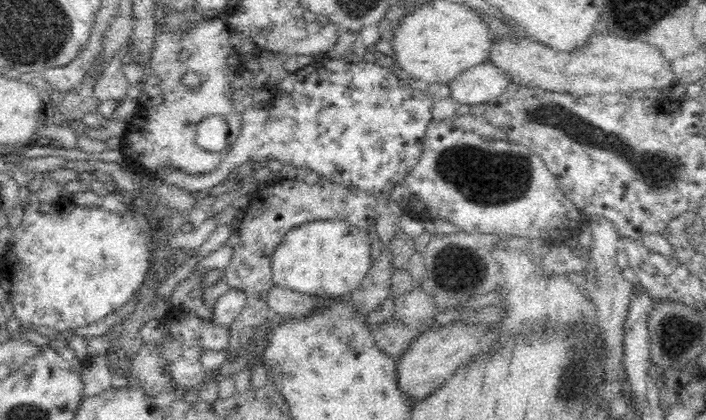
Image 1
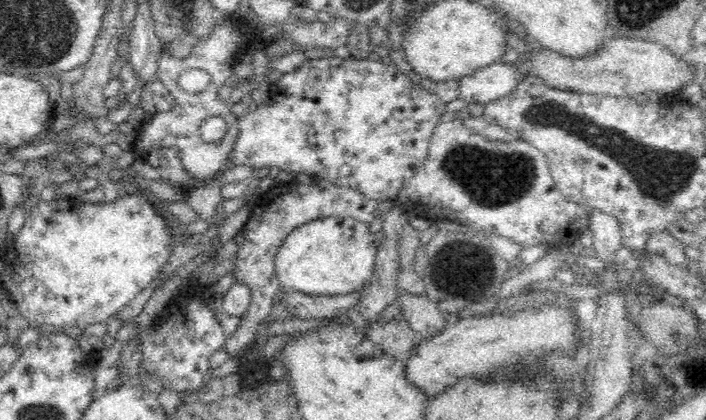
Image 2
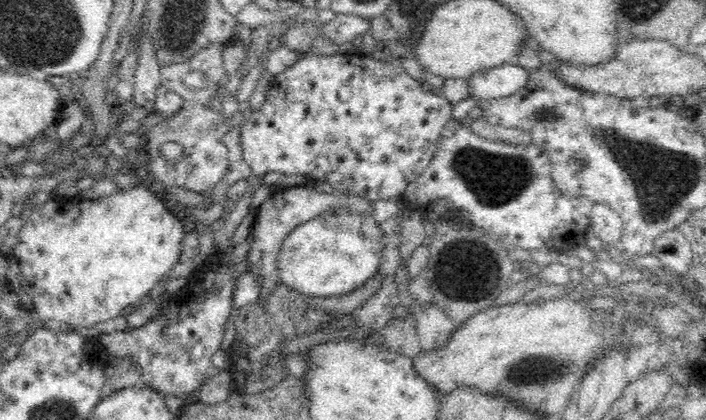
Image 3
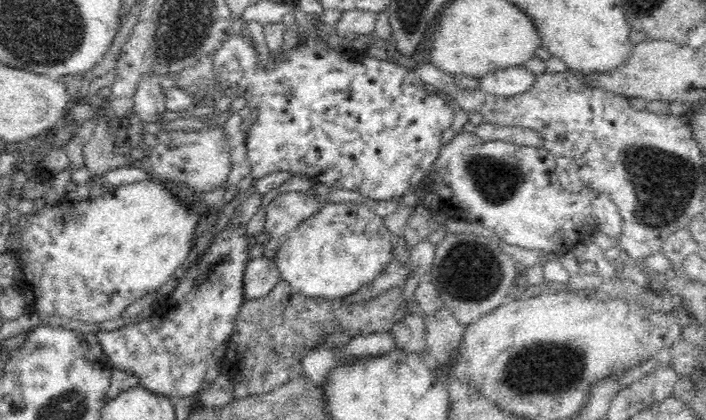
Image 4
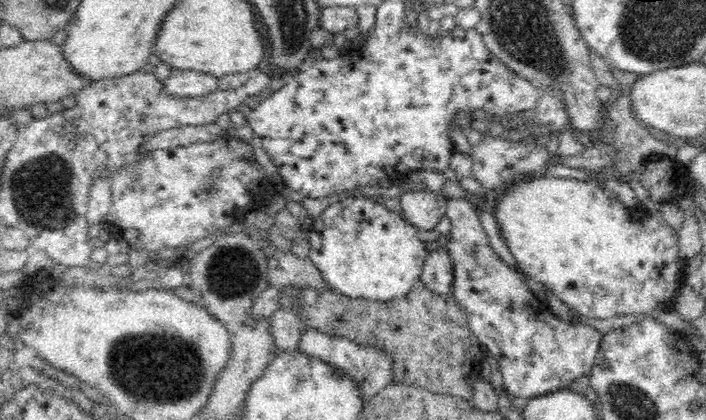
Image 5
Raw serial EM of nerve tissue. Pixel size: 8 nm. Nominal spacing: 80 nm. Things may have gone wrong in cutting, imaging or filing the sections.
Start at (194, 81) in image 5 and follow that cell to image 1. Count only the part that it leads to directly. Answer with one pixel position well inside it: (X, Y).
(484, 83)

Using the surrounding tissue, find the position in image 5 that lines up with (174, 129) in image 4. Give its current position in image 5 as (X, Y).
(531, 129)

